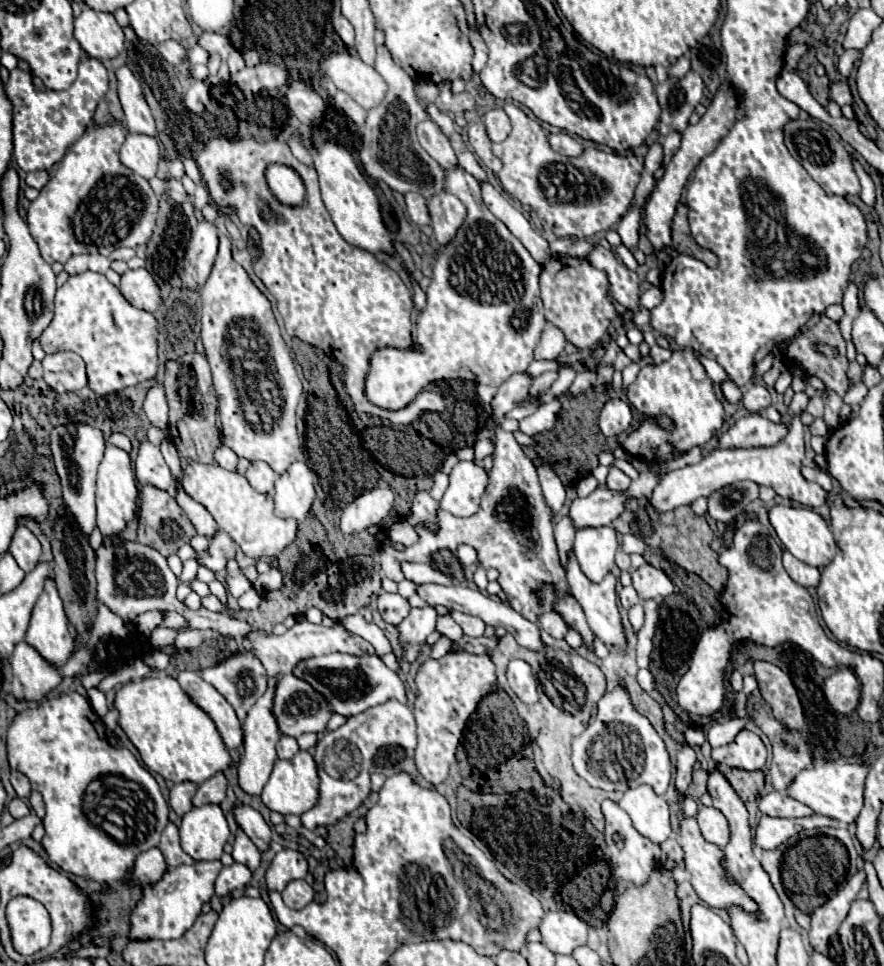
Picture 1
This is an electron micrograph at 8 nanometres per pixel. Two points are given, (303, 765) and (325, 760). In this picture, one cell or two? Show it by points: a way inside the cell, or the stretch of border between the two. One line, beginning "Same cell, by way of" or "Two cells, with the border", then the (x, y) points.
Two cells, with the border (301, 817), (304, 812), (307, 812), (316, 805), (319, 796), (319, 776), (312, 752)

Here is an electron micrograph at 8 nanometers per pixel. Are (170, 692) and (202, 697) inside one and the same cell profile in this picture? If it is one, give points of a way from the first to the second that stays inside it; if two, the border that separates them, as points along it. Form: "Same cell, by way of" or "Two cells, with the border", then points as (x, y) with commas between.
Two cells, with the border (175, 676), (178, 684), (180, 684), (180, 688), (192, 699), (192, 702), (212, 719), (212, 722), (214, 722), (218, 729), (218, 734)

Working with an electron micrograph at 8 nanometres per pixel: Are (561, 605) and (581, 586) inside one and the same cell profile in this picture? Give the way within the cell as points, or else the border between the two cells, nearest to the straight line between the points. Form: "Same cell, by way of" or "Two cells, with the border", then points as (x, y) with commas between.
Two cells, with the border (569, 591), (571, 595), (573, 595), (573, 597), (578, 601), (578, 604), (580, 604), (580, 606), (582, 607), (588, 626), (593, 630), (595, 637)

